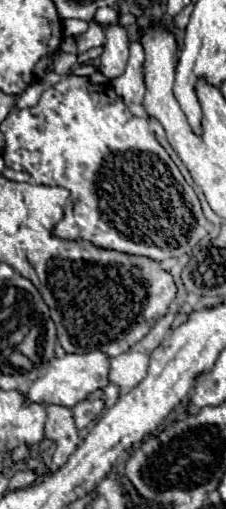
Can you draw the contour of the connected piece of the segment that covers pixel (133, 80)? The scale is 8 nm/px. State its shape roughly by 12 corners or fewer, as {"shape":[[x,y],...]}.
{"shape":[[140,40],[130,42],[126,72],[114,78],[118,96],[134,116],[150,118]]}

